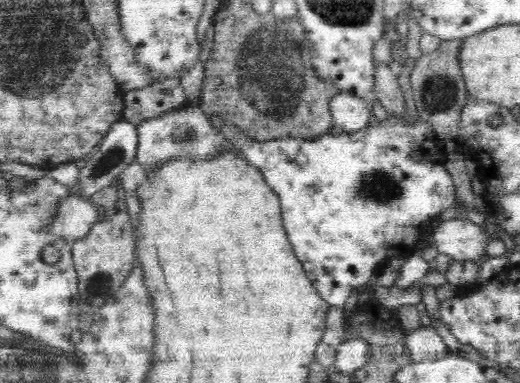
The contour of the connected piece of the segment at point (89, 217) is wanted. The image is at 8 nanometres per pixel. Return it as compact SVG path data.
M65 196L60 200L55 217L47 226L47 232L56 238L73 242L84 238L99 218L96 205L86 197Z

